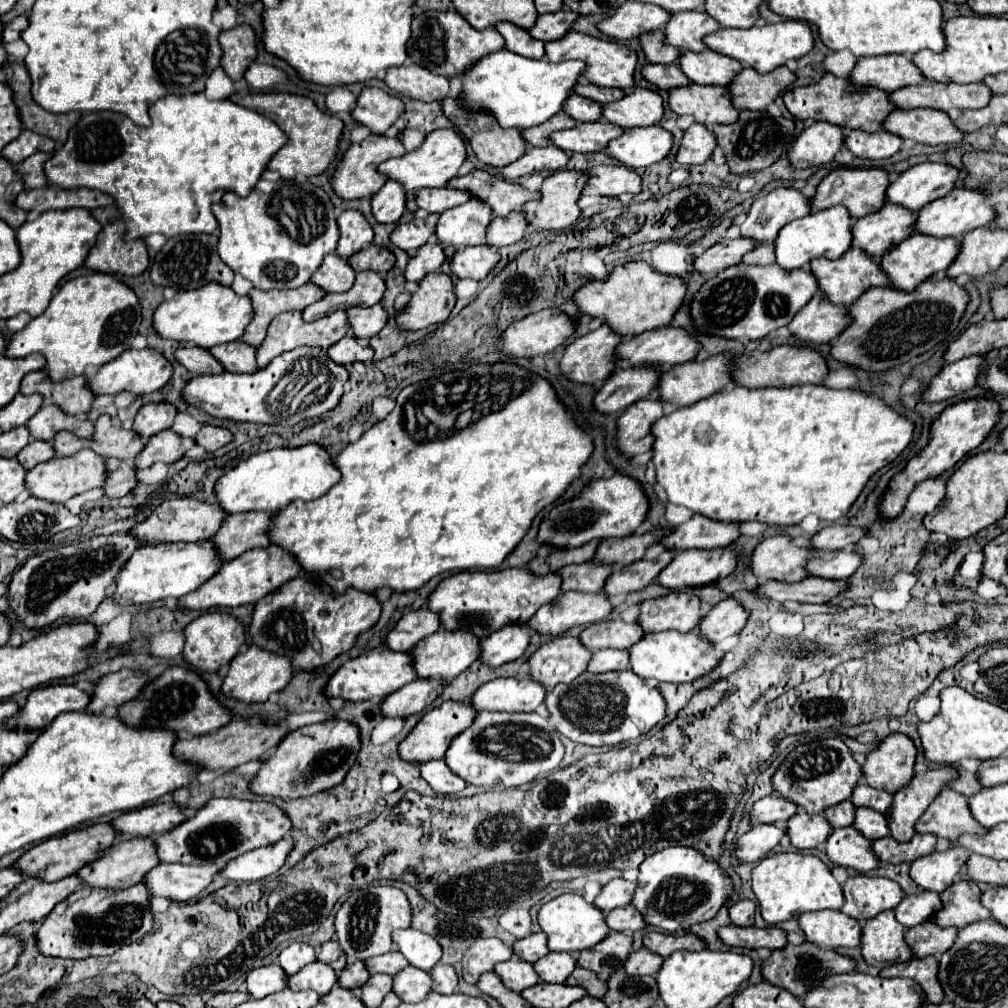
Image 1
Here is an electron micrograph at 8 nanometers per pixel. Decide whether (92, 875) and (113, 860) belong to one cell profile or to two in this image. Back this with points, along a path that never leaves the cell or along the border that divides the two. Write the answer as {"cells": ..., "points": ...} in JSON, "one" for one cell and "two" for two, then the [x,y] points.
{"cells":"one","points":[[103,870]]}

